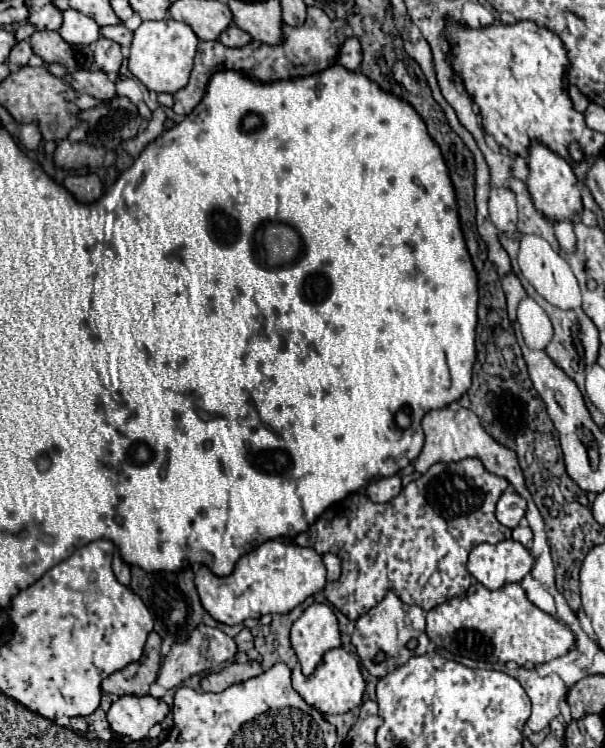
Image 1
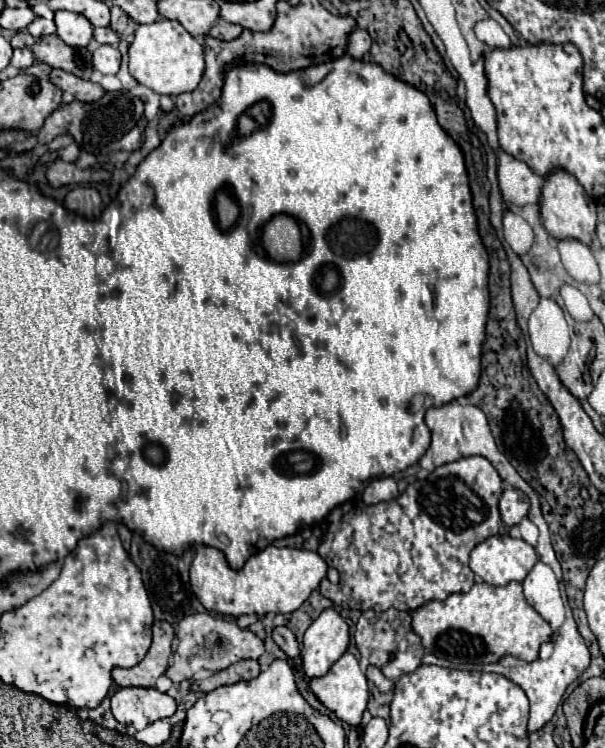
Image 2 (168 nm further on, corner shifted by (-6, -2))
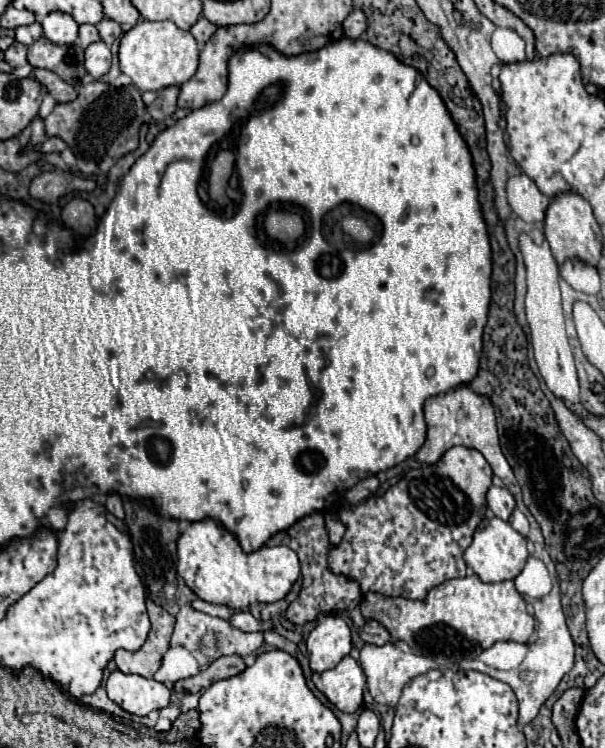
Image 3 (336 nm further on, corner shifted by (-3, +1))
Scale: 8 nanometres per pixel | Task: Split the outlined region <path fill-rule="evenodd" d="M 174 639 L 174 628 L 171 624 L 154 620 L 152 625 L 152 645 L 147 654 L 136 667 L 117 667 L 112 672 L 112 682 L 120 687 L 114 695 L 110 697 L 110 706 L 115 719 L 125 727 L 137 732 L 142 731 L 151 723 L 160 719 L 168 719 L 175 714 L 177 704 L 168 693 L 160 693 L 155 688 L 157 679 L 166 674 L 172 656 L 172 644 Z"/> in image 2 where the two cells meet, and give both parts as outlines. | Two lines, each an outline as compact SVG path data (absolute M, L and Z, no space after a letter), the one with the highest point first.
M154 620L152 645L136 667L117 667L112 672L112 682L117 687L155 688L157 679L166 674L172 656L174 628L171 624Z
M119 688L110 697L110 702L115 719L135 732L160 719L168 719L177 708L173 697L154 688Z

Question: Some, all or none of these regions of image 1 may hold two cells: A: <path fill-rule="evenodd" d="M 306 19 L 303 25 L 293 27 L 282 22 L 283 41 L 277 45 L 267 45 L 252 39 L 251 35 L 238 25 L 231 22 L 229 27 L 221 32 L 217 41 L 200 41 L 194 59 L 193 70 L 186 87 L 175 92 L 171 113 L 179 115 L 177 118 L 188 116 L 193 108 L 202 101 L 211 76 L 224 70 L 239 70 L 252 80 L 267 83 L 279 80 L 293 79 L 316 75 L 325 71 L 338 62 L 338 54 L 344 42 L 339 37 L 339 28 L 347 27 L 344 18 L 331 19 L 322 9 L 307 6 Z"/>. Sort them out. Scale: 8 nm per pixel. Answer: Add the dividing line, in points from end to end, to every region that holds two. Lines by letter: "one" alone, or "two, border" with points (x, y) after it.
A: two, border (252, 39), (242, 46), (227, 46), (218, 40)

